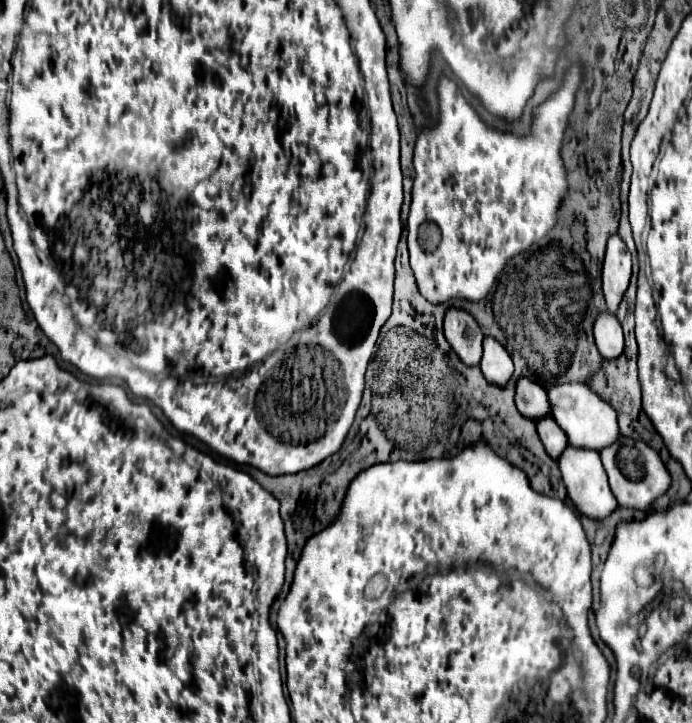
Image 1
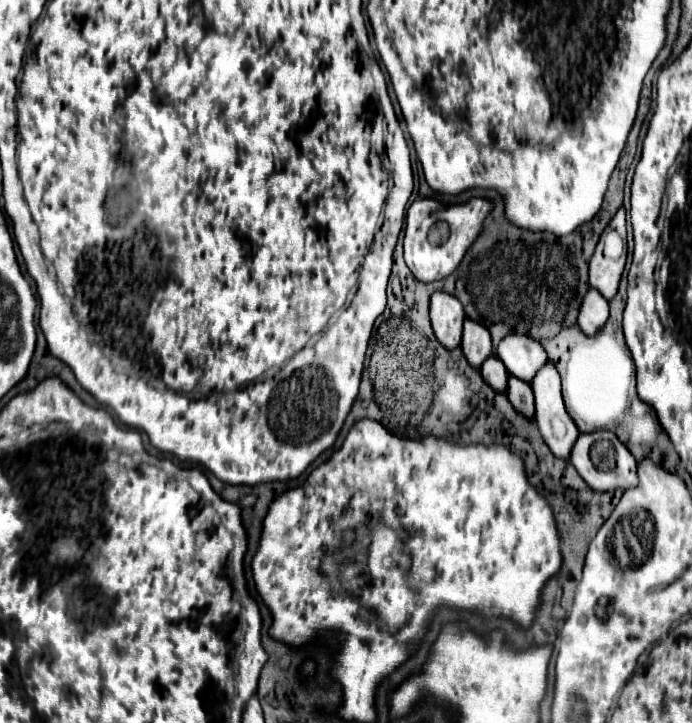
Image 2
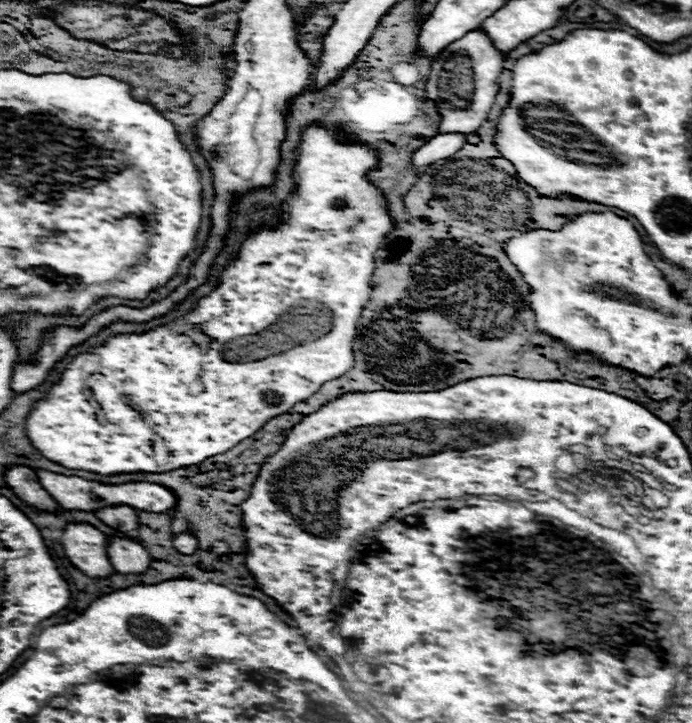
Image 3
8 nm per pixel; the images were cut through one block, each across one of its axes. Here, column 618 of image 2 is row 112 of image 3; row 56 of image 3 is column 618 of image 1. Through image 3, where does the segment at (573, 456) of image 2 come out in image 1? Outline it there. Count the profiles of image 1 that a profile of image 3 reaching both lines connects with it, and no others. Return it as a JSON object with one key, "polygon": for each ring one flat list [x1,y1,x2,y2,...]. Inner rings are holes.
{"polygon":[[618,438,614,444,600,450,604,470,608,474,610,490,620,506,646,510,658,496,670,488,670,474,660,456,646,444,634,438]]}

